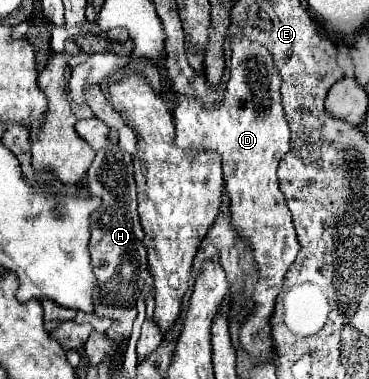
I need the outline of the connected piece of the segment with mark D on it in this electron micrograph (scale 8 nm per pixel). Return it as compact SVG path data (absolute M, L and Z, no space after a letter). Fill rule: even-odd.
M235 35L231 39L231 77L227 81L223 99L217 105L203 105L197 97L191 95L177 95L175 99L175 111L173 111L173 121L175 121L175 129L177 129L177 137L175 143L183 149L187 147L205 147L211 151L217 151L223 159L223 171L225 171L225 187L227 193L231 197L231 221L233 227L239 231L239 235L247 237L253 245L255 251L255 259L259 263L259 281L255 285L255 293L253 293L253 301L255 301L255 309L253 313L245 319L243 327L241 327L241 345L243 349L259 359L265 361L271 357L271 339L269 339L269 317L273 313L275 307L275 299L281 293L283 287L283 279L285 273L289 269L289 265L295 261L295 255L299 253L299 243L297 243L297 235L291 223L291 213L287 209L285 203L285 195L279 189L279 181L277 181L277 165L281 161L281 157L289 151L289 137L291 131L287 127L287 121L283 117L283 105L281 105L281 73L273 63L273 55L269 53L269 49L261 43L253 43L251 39L247 39L245 35Z

